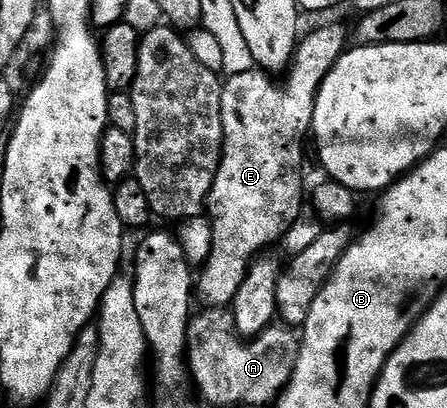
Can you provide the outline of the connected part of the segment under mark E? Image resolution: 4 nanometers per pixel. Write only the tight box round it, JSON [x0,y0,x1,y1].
[197,23,349,309]

